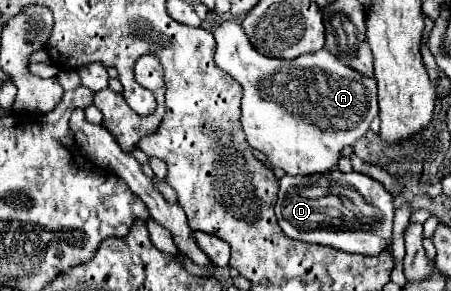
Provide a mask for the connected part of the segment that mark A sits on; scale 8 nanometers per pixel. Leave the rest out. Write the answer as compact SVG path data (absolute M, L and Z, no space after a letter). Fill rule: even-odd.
M236 22L216 24L212 34L218 44L216 64L222 70L226 70L232 78L238 78L240 86L244 88L240 124L246 134L246 142L252 148L260 150L272 166L282 168L288 176L324 174L334 170L342 158L342 150L360 140L368 132L372 118L378 114L376 80L366 78L366 74L358 74L358 70L350 70L350 66L338 62L338 58L334 58L334 54L330 54L326 48L292 60L280 60L268 58L254 50L250 40L246 38L246 32ZM308 120L332 120L332 128L322 130Z

